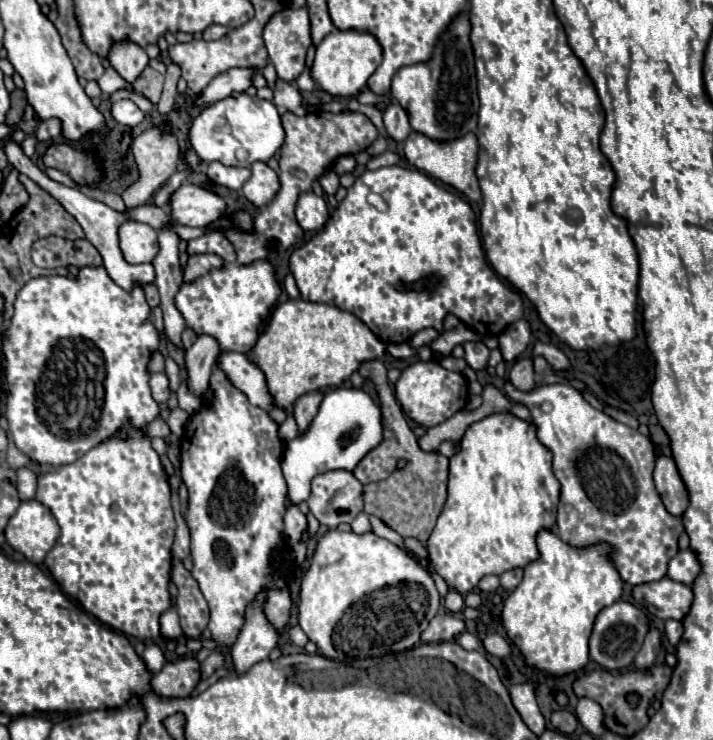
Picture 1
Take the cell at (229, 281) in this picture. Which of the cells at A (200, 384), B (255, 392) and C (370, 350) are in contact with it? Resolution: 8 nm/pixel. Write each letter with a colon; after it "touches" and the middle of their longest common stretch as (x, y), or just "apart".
A: touches (212, 338)
B: touches (235, 351)
C: touches (261, 327)

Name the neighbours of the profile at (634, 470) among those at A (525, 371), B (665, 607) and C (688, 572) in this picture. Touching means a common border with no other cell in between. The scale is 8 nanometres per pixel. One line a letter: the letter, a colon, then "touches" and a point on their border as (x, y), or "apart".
A: touches (517, 387)
B: touches (649, 581)
C: touches (669, 562)

